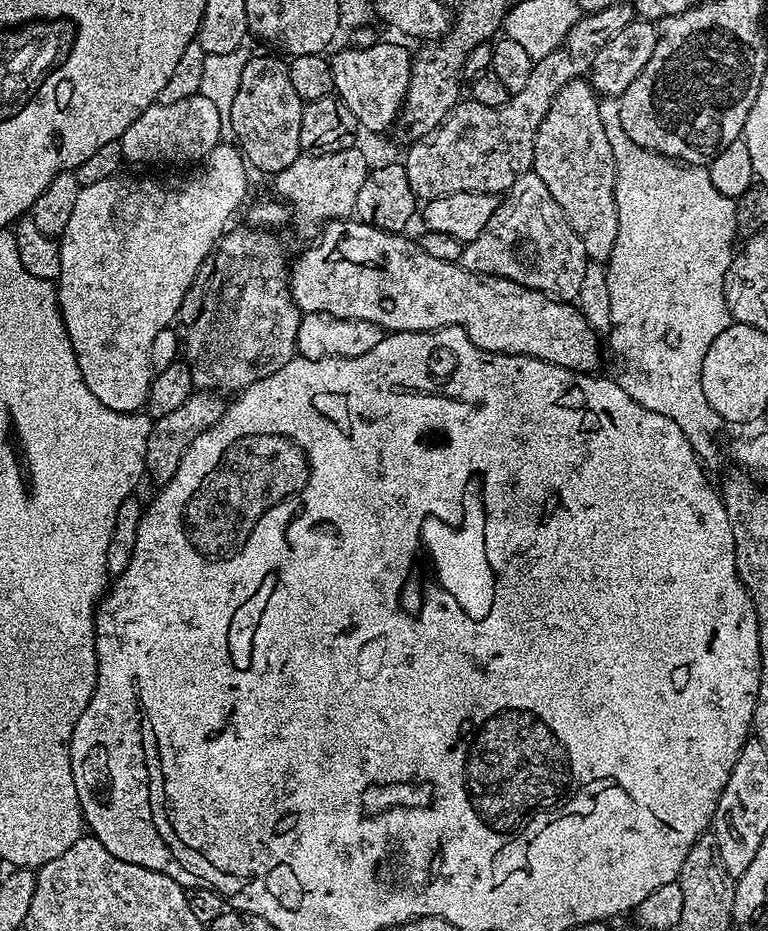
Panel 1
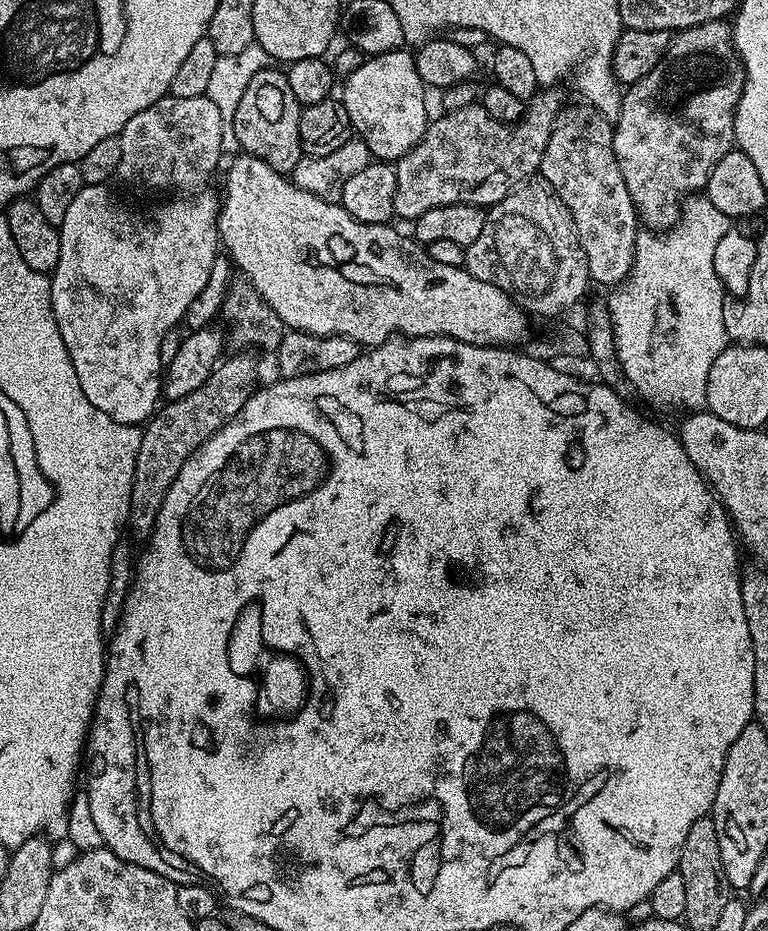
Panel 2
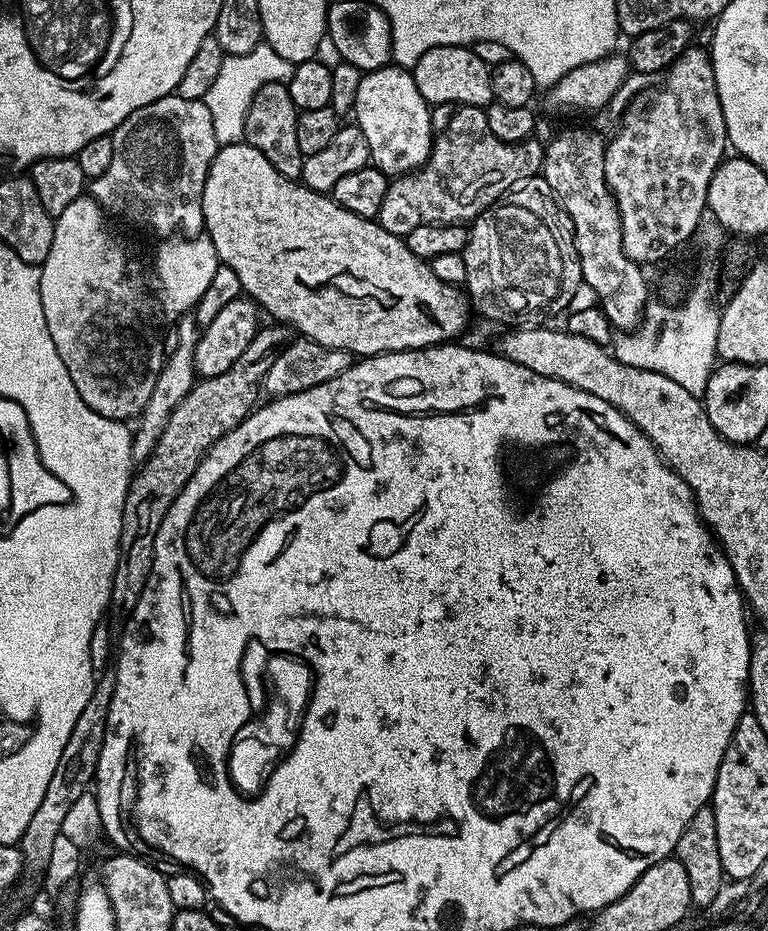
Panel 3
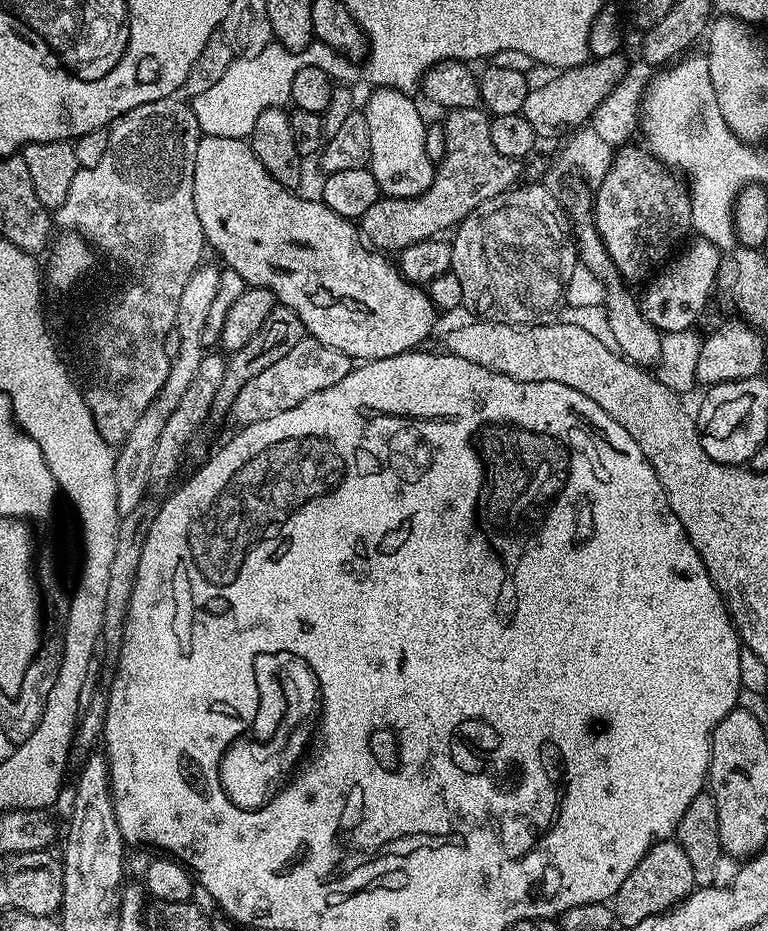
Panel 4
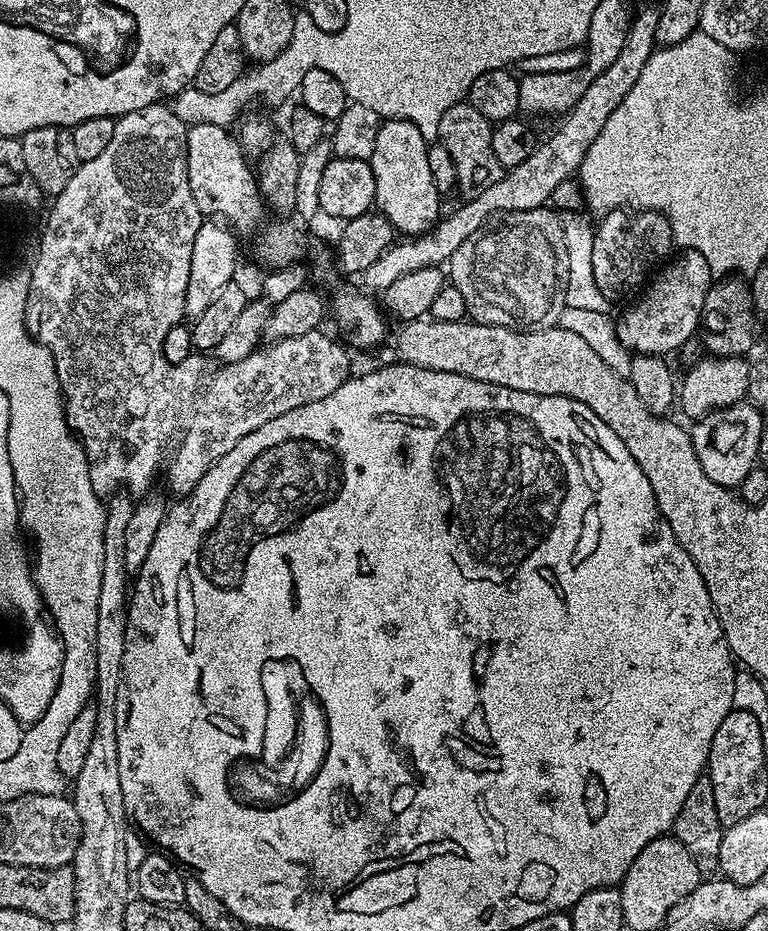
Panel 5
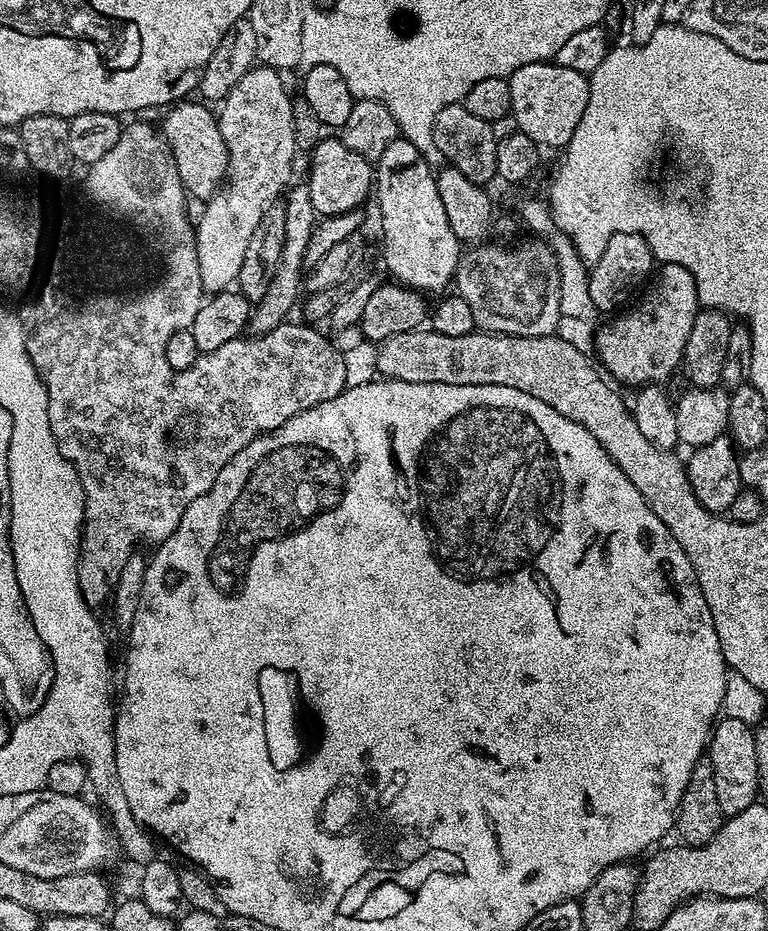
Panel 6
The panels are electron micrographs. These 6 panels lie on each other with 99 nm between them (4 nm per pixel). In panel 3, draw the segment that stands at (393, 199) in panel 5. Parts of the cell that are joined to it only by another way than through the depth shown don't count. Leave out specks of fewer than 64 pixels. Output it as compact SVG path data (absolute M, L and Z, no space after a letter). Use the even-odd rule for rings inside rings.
M385 66L363 73L361 84L358 86L355 114L355 127L362 130L368 143L371 167L389 178L395 178L416 171L428 161L434 139L430 126L432 109L418 92L415 78L409 69Z

